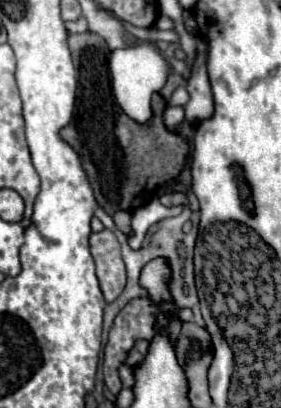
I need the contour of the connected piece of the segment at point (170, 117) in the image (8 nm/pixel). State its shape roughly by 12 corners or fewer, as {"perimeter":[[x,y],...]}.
{"perimeter":[[166,107],[164,123],[176,129],[184,121],[182,107]]}

